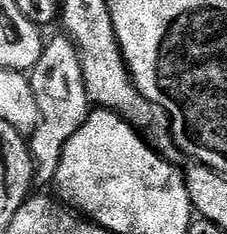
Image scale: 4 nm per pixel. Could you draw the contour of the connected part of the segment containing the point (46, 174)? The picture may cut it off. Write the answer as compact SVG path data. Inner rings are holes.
M66 37L49 38L44 45L38 65L30 72L34 97L38 105L40 120L30 136L32 160L36 163L36 183L51 184L58 173L64 147L74 137L90 114L90 104L86 97L86 83L82 81L82 65L78 61L76 46Z

